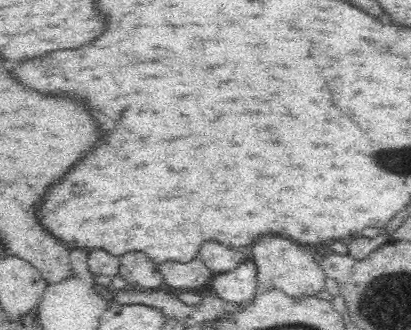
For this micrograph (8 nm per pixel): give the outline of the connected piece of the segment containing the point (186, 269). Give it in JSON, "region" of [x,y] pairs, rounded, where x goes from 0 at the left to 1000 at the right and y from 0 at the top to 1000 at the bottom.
{"region":[[[487,779],[455,797],[404,791],[382,803],[382,815],[397,830],[397,858],[426,876],[448,879],[499,864],[518,833]]]}

